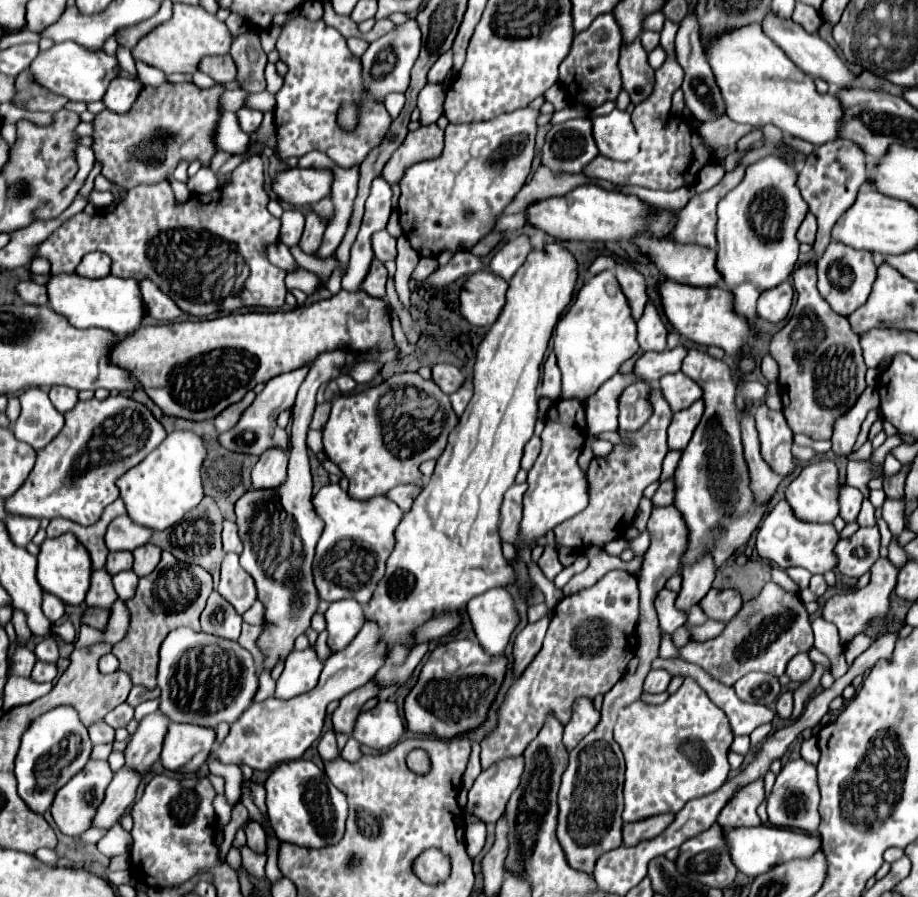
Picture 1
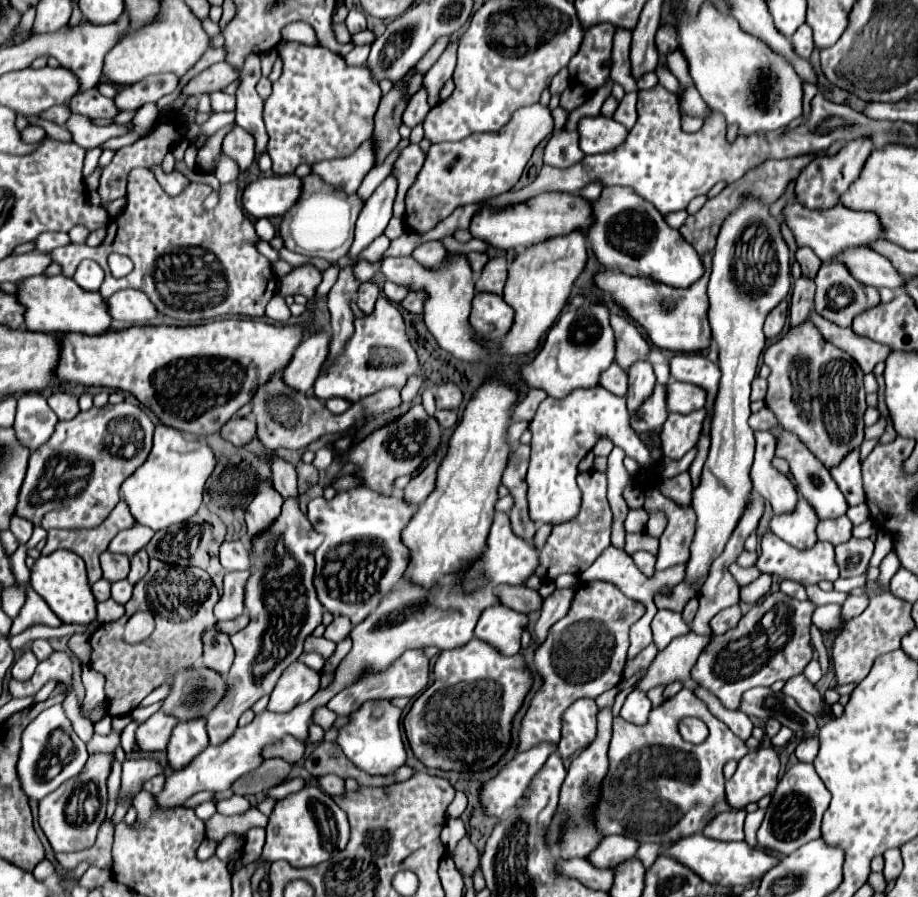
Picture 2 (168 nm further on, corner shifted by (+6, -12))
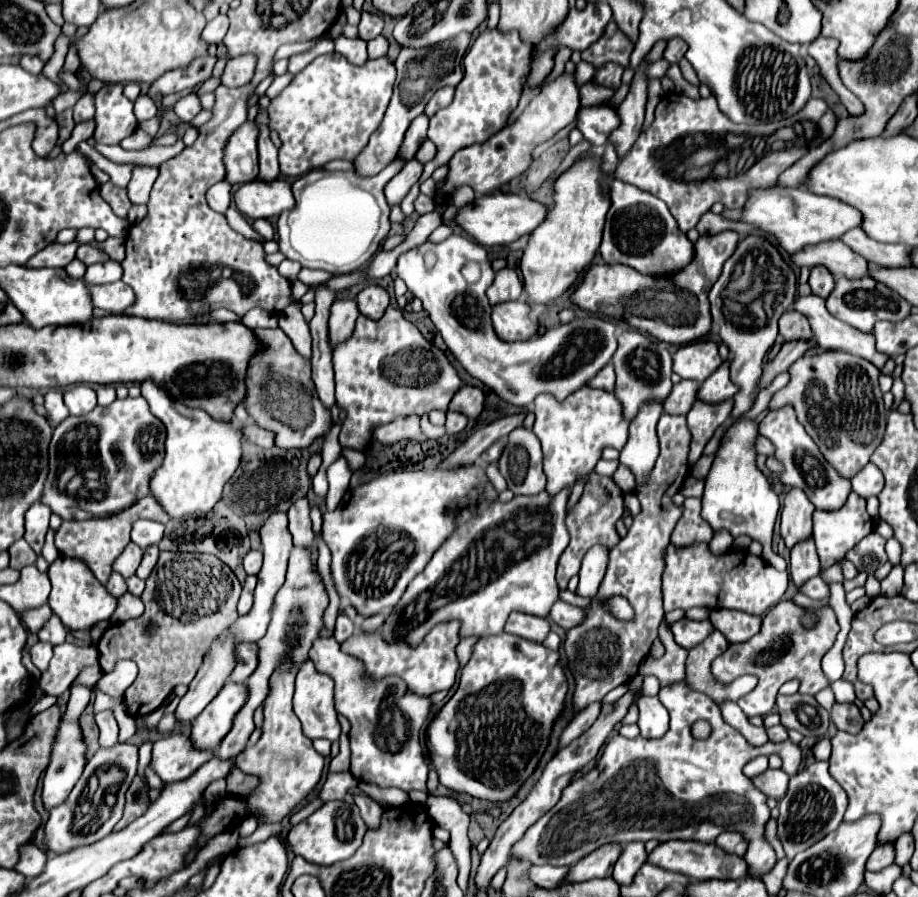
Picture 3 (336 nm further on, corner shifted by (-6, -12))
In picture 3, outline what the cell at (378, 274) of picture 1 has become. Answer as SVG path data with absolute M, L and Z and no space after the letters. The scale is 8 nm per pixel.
M367 286L357 294L359 312L371 320L379 320L389 306L389 292L381 286Z

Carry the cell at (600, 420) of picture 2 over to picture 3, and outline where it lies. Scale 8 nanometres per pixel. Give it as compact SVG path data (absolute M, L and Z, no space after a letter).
M583 386L561 402L553 394L541 394L539 398L535 398L533 412L535 412L533 432L543 446L543 468L545 468L545 476L547 476L547 494L551 498L557 496L565 488L573 488L579 478L591 474L605 448L621 450L625 446L625 440L629 438L629 420L623 416L623 406L615 394L605 392L605 390L595 390L589 386Z

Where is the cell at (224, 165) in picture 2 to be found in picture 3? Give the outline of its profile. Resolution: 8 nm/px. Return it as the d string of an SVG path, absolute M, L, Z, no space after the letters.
M221 180L219 184L211 186L209 192L207 192L207 202L209 206L215 210L215 212L225 212L229 208L229 202L231 202L231 182L227 180Z

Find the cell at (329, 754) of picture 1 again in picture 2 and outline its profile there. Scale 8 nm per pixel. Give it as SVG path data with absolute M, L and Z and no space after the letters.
M327 774L327 776L321 776L319 778L319 784L321 788L329 794L329 796L343 796L345 794L345 784L339 776L335 774Z

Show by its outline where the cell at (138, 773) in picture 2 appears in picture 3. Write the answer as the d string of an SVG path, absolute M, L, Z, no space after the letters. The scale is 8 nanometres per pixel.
M175 734L159 738L153 744L153 756L151 756L151 770L165 782L177 782L183 778L189 778L207 758L211 758L213 752L195 750L187 736Z

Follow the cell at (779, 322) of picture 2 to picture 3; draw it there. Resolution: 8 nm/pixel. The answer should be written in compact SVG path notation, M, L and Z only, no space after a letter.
M787 310L779 318L779 334L785 340L791 340L791 338L809 338L811 340L811 336L813 336L807 318L797 310Z

